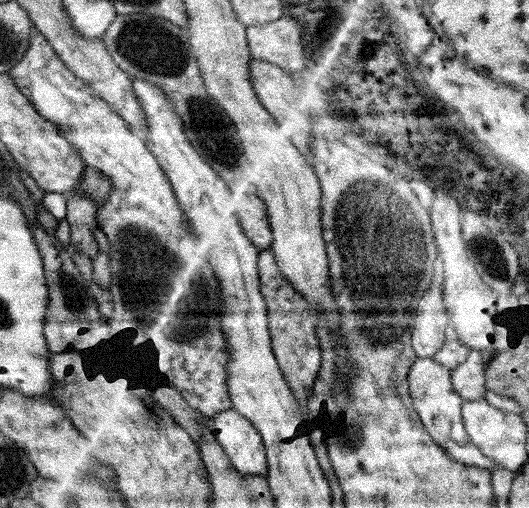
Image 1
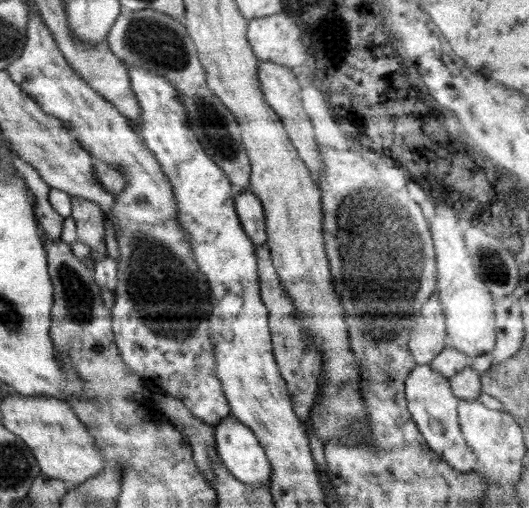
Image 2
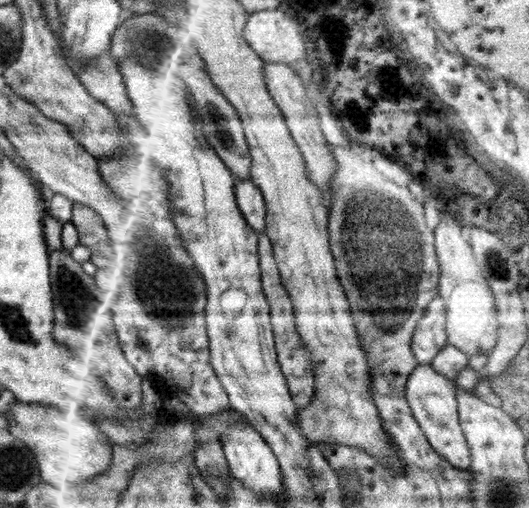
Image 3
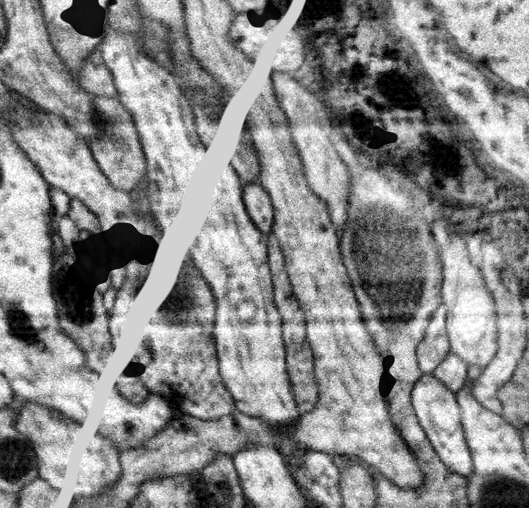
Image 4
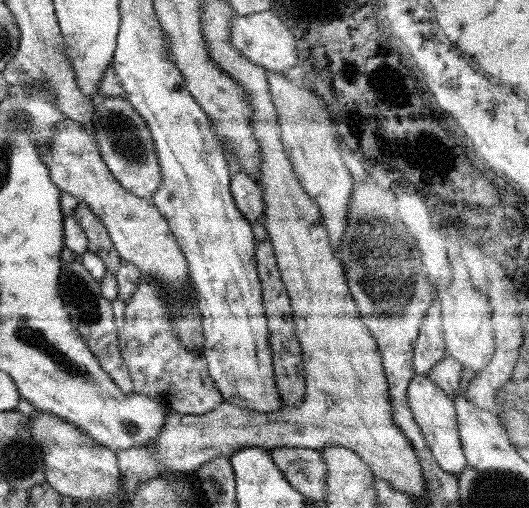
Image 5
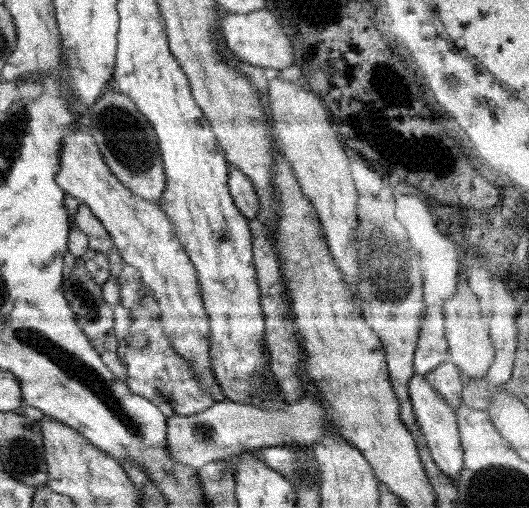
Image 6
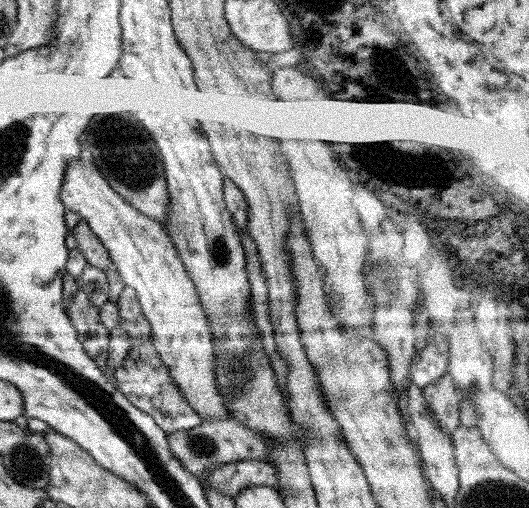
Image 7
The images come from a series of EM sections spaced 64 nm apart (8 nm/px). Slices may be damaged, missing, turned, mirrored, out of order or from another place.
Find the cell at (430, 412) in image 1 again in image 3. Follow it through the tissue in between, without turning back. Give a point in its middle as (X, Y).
(431, 396)

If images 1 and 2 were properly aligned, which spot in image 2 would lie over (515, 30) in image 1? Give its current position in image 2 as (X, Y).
(513, 33)

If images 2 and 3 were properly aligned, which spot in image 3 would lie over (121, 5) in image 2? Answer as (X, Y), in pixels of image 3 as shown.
(120, 9)

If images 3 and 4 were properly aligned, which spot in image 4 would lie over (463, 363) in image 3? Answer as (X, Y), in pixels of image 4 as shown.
(465, 368)

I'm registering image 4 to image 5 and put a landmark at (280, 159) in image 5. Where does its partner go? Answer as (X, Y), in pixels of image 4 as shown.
(287, 162)

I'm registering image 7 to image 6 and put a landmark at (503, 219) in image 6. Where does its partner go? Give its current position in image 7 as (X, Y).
(501, 229)

